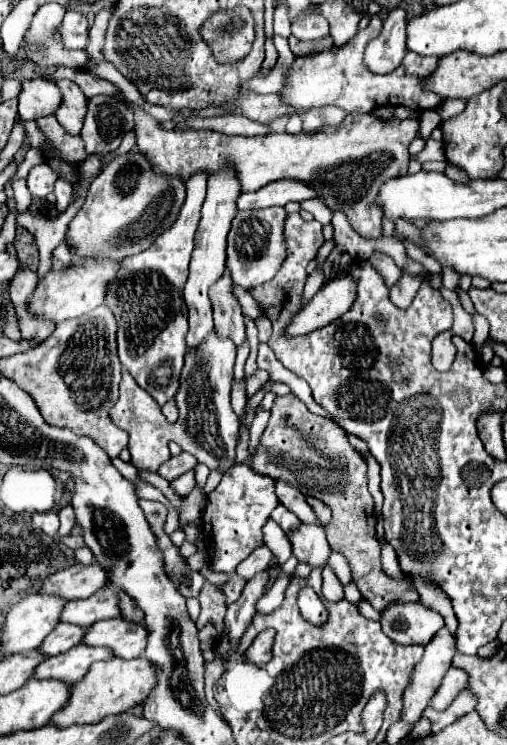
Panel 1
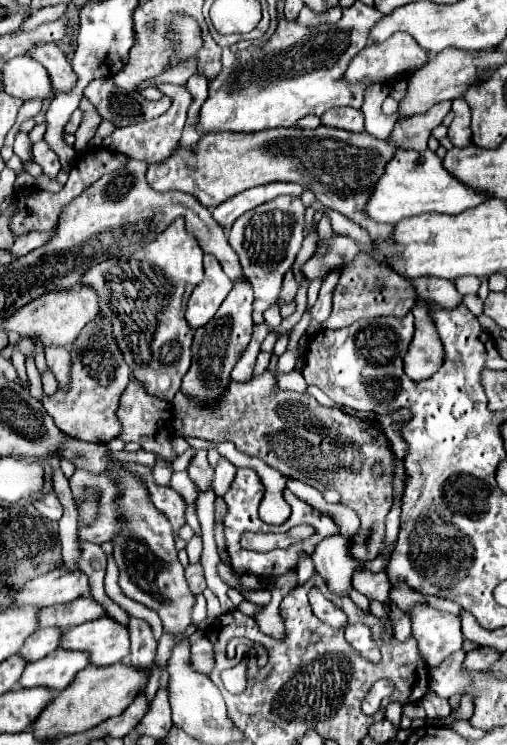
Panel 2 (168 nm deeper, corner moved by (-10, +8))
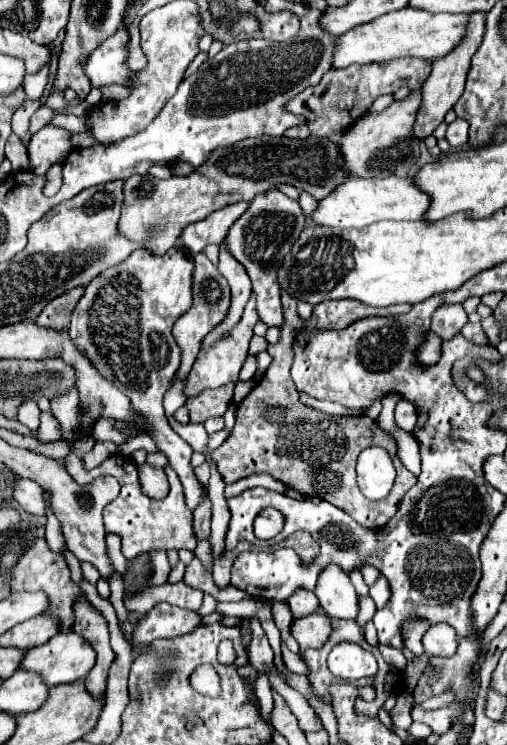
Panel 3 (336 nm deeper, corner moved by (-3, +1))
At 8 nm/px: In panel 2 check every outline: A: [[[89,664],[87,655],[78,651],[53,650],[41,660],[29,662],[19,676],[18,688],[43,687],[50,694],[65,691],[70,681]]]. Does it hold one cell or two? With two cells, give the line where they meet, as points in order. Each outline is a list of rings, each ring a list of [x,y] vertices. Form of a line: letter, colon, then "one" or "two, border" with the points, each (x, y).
A: one

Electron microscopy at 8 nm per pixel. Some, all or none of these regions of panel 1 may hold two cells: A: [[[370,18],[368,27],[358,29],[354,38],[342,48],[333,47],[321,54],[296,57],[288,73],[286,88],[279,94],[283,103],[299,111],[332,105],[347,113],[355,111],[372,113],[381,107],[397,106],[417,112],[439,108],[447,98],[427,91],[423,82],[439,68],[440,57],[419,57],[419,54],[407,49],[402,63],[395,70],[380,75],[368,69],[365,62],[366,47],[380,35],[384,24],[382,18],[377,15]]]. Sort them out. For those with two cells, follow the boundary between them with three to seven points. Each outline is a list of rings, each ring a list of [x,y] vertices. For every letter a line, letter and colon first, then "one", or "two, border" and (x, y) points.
A: one

